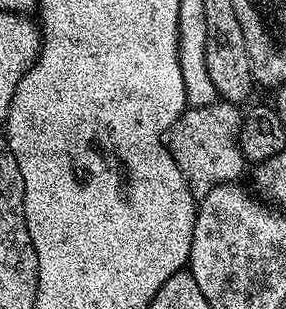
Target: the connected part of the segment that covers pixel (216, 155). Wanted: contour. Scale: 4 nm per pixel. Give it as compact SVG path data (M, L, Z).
M215 102L199 108L187 107L168 136L168 147L180 170L186 175L190 191L201 198L221 184L241 181L248 161L242 154L243 109L237 104Z

